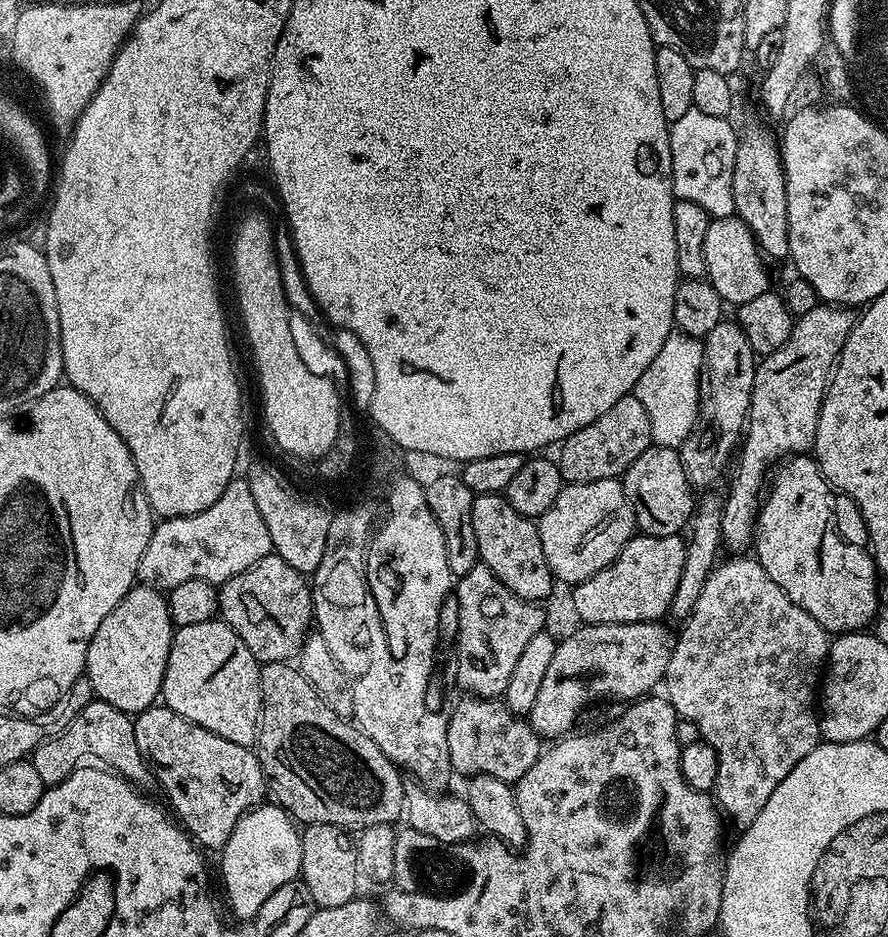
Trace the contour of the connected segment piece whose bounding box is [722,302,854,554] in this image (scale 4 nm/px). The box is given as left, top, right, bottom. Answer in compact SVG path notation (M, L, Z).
M817 303L810 314L795 317L788 341L756 365L748 422L738 448L740 465L736 473L735 468L731 473L732 485L726 491L722 514L722 540L727 551L728 548L732 551L729 553L747 553L744 551L747 548L749 551L753 543L756 513L760 511L770 469L787 457L807 453L815 445L820 407L828 391L830 373L854 323L854 316L848 312L851 311L844 306Z

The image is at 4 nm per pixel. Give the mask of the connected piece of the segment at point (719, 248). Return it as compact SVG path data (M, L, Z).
M739 216L713 217L707 226L703 253L706 259L706 279L718 291L727 305L739 308L771 287L765 259L753 238L752 231Z

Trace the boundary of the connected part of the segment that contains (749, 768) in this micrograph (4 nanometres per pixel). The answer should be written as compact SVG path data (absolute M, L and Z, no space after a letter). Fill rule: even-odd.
M755 558L728 559L732 560L726 561L725 564L724 561L717 563L716 567L712 569L706 578L706 586L702 586L702 594L698 594L698 602L694 602L694 610L688 615L688 619L683 621L681 628L684 629L681 630L680 636L678 632L675 637L670 654L670 666L666 670L662 684L663 687L668 687L666 698L674 706L677 717L694 722L694 726L698 726L700 731L701 740L714 746L714 750L718 754L718 774L714 789L716 807L727 819L729 816L737 824L737 829L743 830L750 822L754 822L754 818L758 818L762 806L766 806L766 802L769 800L770 794L774 794L778 782L782 782L782 778L786 778L786 774L790 774L790 770L794 770L794 766L798 766L798 762L802 762L802 758L806 758L806 754L810 754L810 750L814 750L817 744L821 743L818 685L821 683L822 669L828 659L830 636L822 626L818 626L818 622L814 622L814 618L810 618L810 614L806 614L806 610L802 610L802 606L790 602L786 590L782 590L782 586L778 586L778 582L774 582L774 578L770 578L770 574L766 574L766 570L760 565L759 560Z

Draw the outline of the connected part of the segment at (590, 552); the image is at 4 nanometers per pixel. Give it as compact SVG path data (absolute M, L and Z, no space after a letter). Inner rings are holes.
M619 479L565 483L554 498L554 506L538 517L538 527L552 575L567 586L586 582L586 578L610 566L637 531L634 510Z

